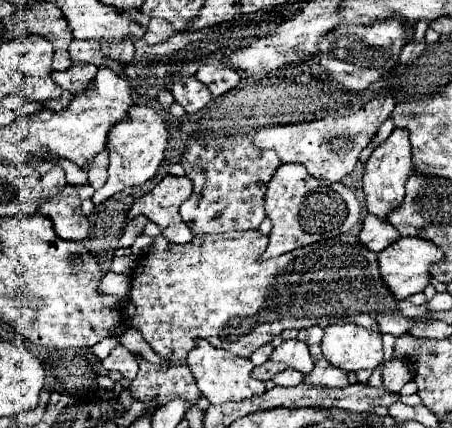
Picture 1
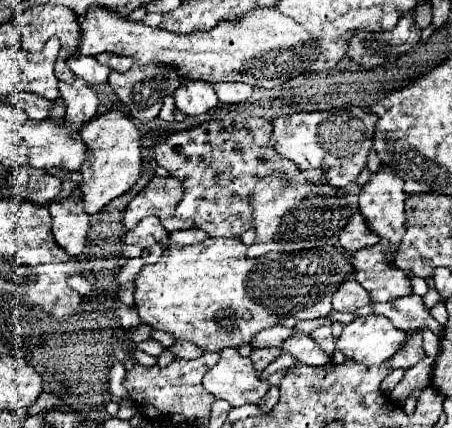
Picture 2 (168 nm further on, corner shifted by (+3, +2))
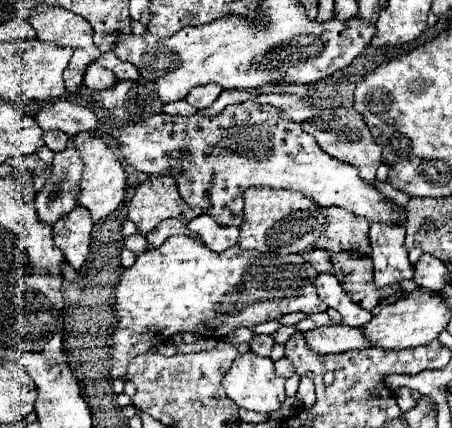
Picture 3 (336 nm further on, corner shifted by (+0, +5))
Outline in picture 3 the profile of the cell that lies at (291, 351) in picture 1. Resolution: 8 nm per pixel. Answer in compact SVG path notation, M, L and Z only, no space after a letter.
M345 324L313 328L303 336L307 346L313 352L321 352L321 354L341 354L341 352L371 346L367 344L367 340L363 340L363 336L359 336L359 328L349 328Z

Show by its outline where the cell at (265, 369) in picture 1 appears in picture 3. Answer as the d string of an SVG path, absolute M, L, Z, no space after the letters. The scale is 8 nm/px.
M259 334L249 342L249 346L251 346L251 352L255 352L257 356L269 356L275 346L275 340L273 340L273 336Z

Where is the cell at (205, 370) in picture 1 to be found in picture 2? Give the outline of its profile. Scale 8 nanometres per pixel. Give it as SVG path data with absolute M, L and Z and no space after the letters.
M232 347L222 349L220 355L218 365L204 375L204 389L214 397L228 401L232 407L246 403L258 405L272 385L266 379L260 379L260 371L252 367L250 357L242 357Z

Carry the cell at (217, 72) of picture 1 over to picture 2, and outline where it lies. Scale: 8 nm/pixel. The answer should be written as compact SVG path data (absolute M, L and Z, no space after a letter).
M214 83L218 99L222 105L238 105L252 97L252 85L246 83Z

